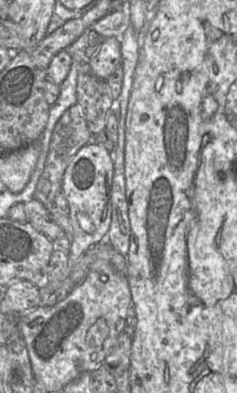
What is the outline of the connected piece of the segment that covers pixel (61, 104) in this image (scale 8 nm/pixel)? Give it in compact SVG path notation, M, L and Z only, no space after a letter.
M73 62L66 79L60 84L59 97L50 108L49 119L41 138L49 139L57 121L67 109L77 103L76 85L81 65L82 63Z

